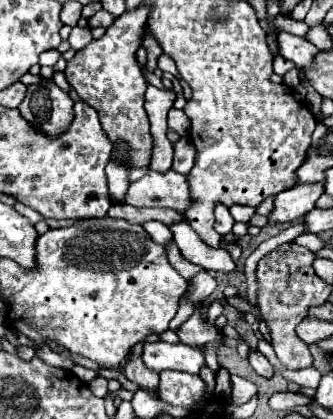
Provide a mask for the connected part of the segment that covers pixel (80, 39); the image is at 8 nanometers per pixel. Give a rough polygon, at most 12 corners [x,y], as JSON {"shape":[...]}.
{"shape":[[72,27],[72,49],[84,49],[94,37],[88,27]]}

